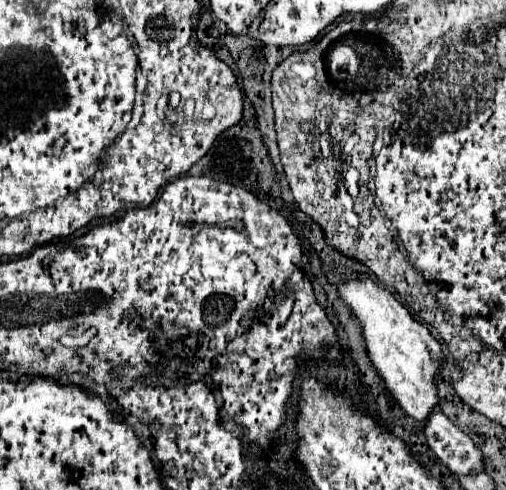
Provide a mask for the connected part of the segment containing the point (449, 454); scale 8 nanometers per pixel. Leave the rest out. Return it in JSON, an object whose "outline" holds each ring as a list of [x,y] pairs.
{"outline":[[[434,409],[424,423],[428,447],[452,473],[482,471],[482,453],[472,439],[462,433],[440,409]]]}

